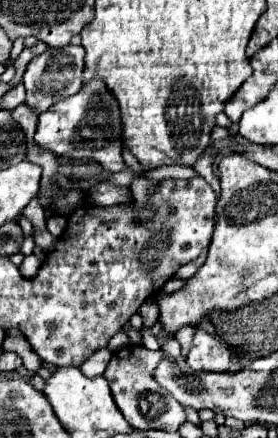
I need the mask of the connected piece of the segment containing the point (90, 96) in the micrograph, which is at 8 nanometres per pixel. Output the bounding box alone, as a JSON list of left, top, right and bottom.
[34,78,126,172]

